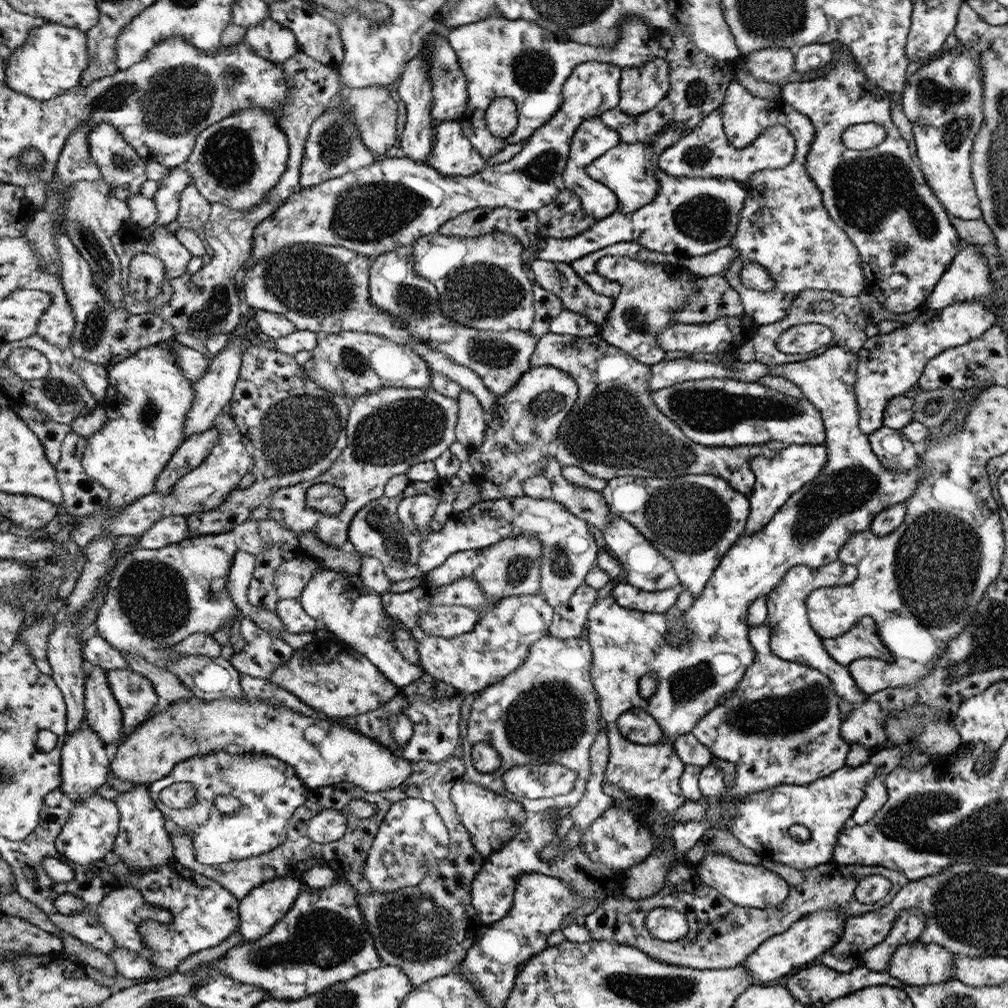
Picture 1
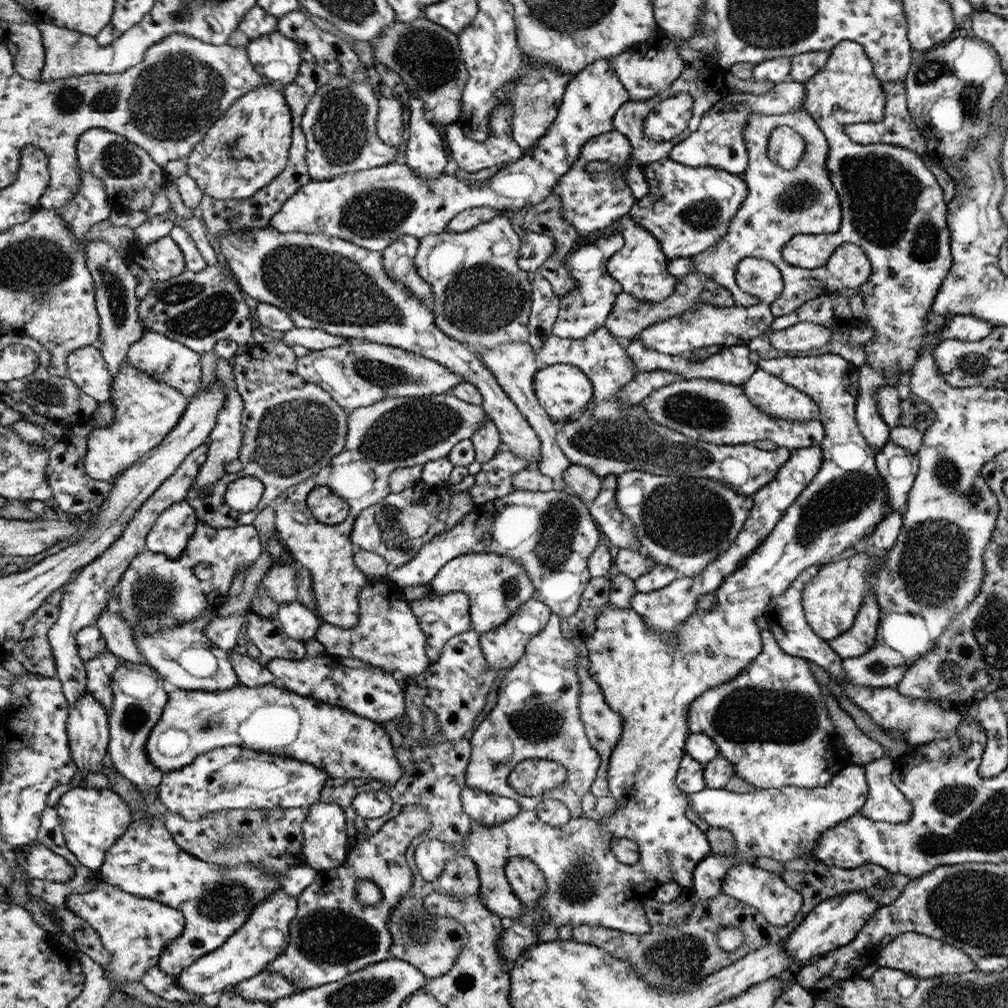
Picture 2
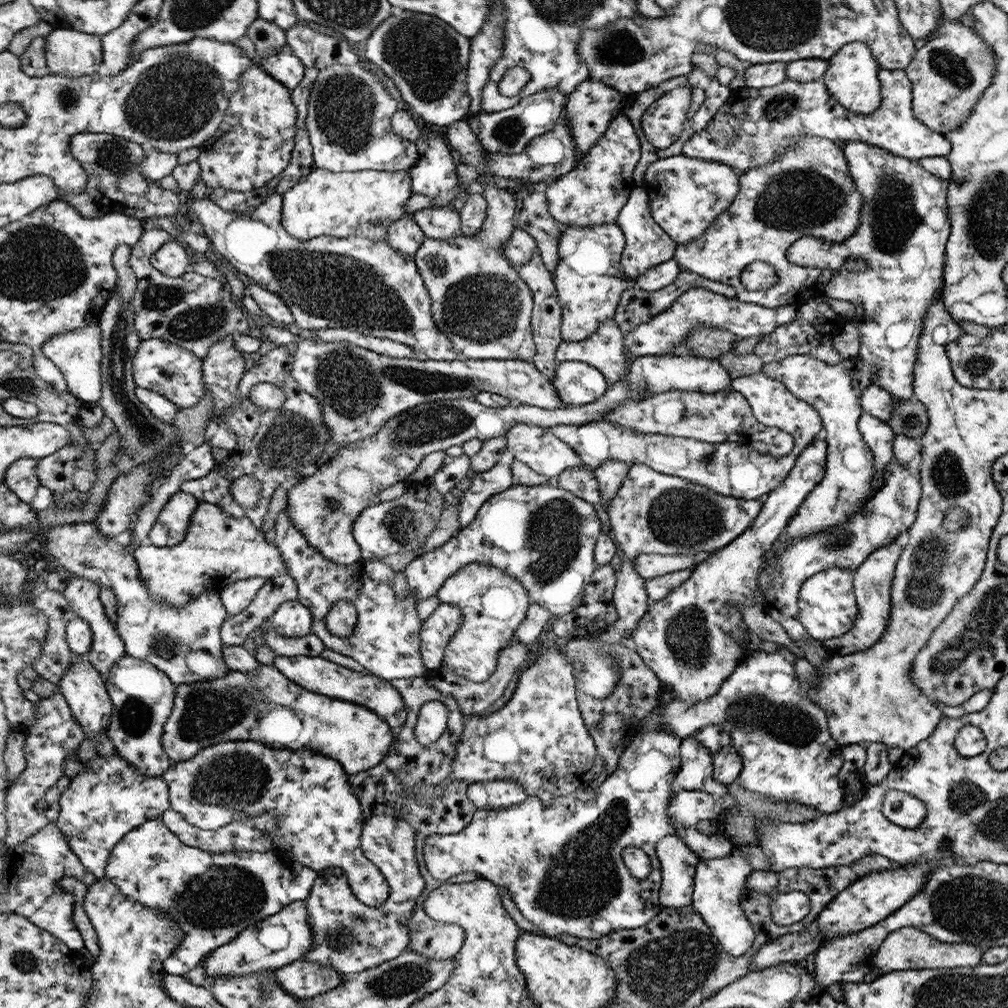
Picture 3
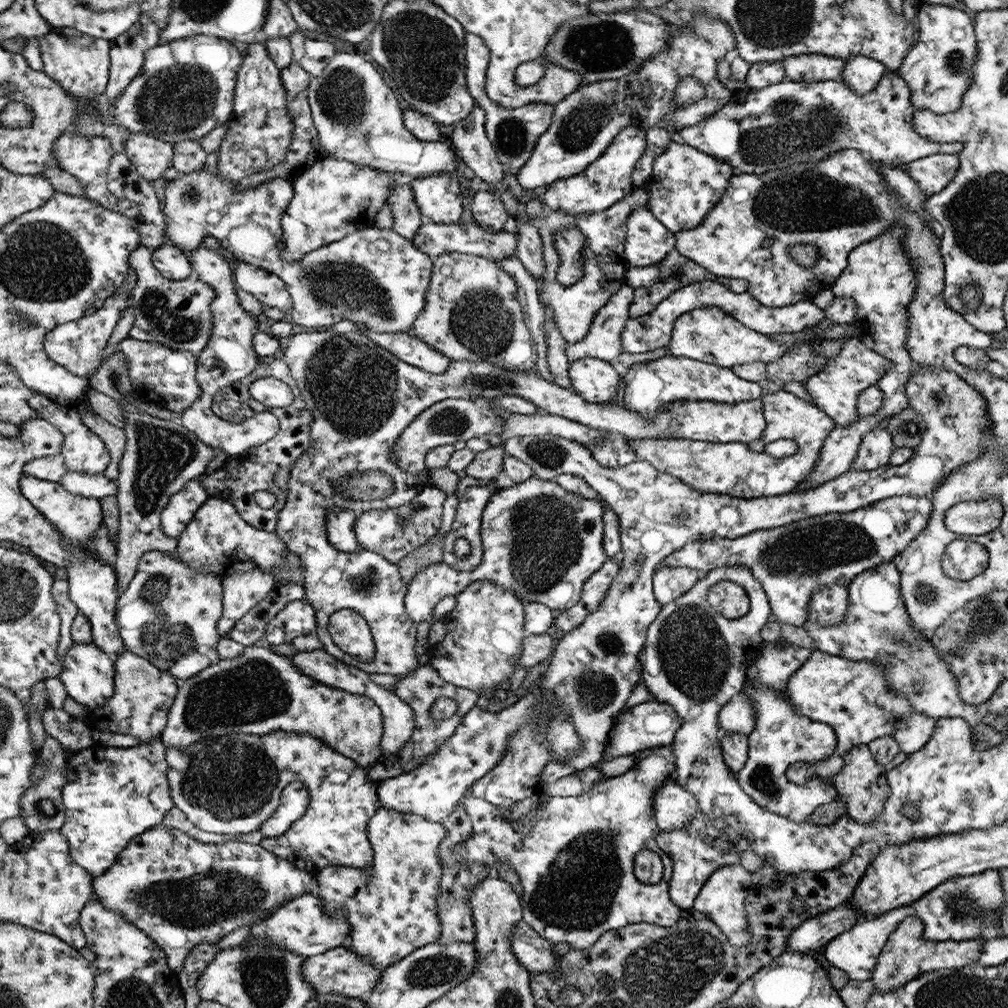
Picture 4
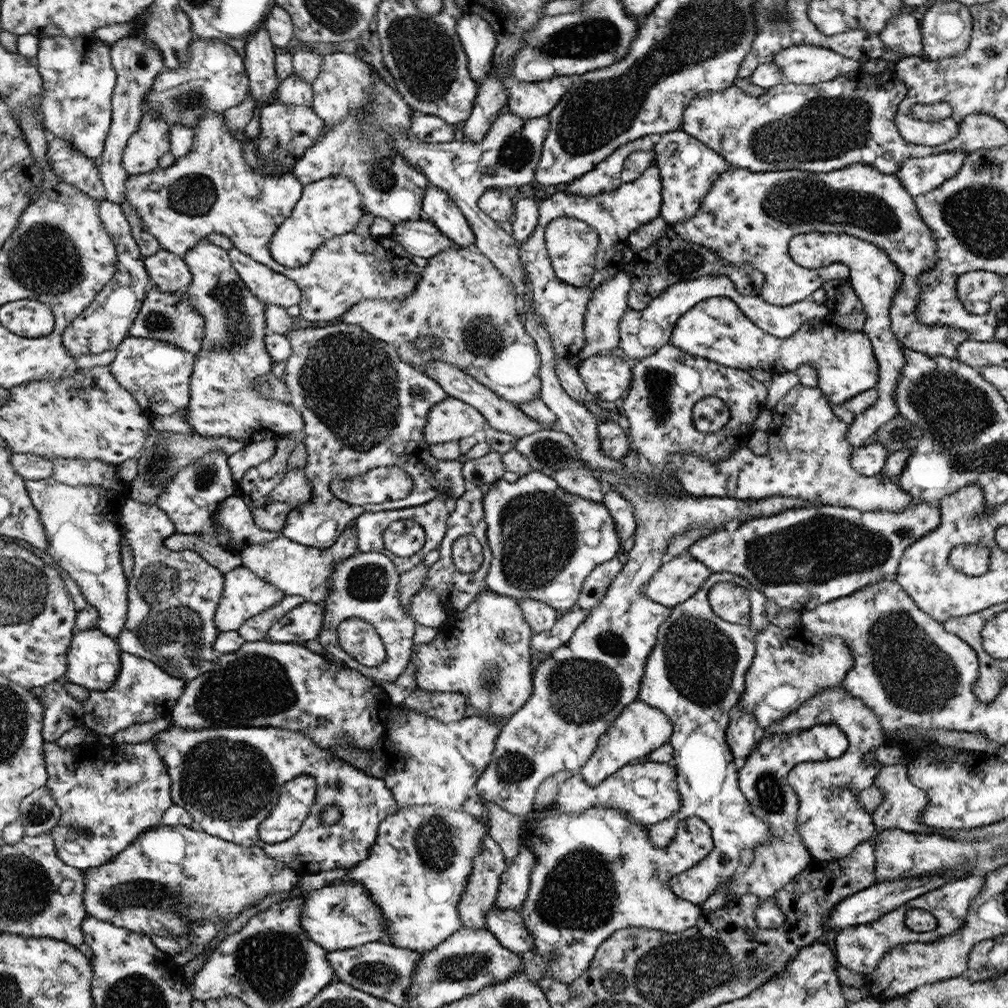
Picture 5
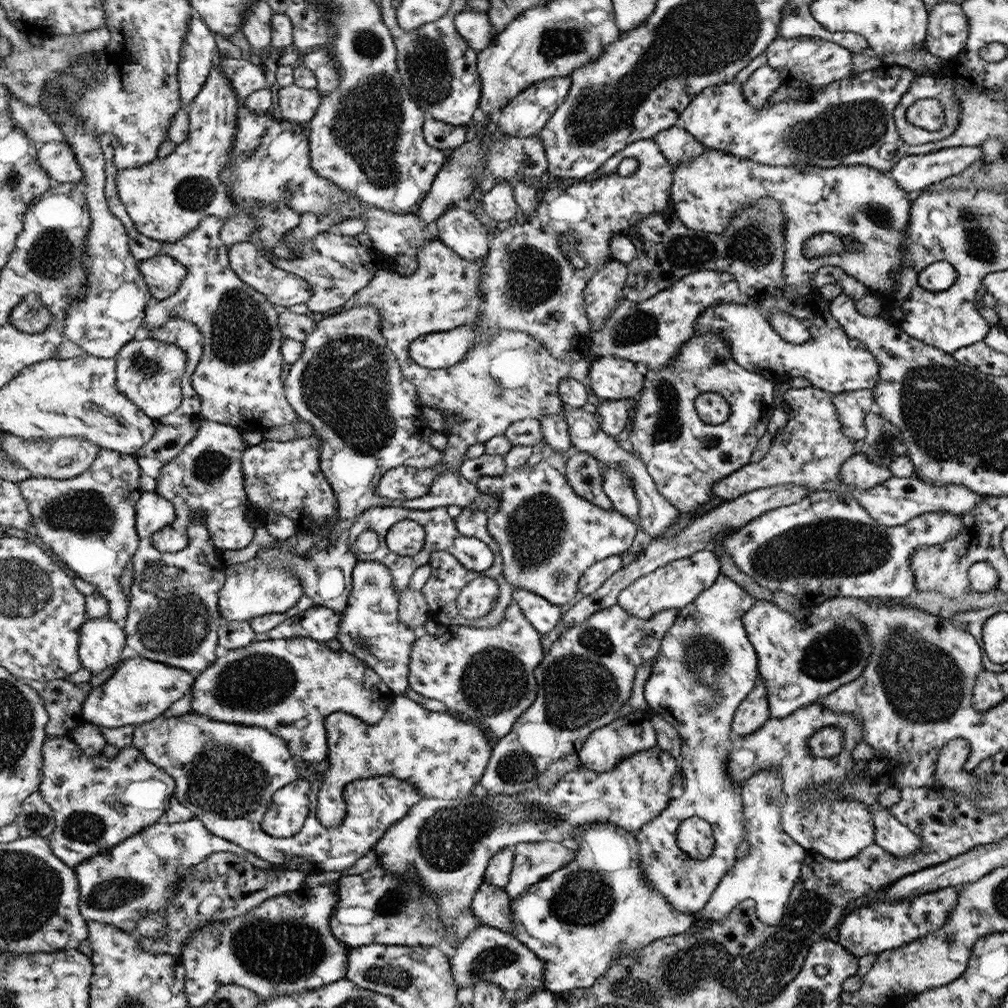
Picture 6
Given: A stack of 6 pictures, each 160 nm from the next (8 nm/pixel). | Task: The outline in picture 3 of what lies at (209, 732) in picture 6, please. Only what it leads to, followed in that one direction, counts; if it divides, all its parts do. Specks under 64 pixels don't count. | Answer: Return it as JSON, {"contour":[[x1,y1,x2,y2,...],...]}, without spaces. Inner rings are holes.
{"contour":[[253,740,221,742,204,748,189,761,173,762,161,776,169,783,171,809,179,812,186,822,201,829,216,830,230,821,253,817,258,813,276,815,278,830,271,839,281,849,288,850,289,862,298,861,315,871,337,868,350,874,353,893,366,906,382,906,389,897,389,883,378,867,364,855,361,830,364,828,364,807,349,782,350,774,336,759,310,750,274,750,265,743]]}

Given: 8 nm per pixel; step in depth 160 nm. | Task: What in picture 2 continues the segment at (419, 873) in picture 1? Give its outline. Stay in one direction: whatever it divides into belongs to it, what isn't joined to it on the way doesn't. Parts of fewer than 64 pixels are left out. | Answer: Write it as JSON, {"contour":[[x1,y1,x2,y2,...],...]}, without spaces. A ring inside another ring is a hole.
{"contour":[[405,806,376,834,349,851,344,865,318,872,317,880,297,896,297,914,290,922,286,952,272,962,273,972,284,974,290,983,304,990,341,981,358,970,392,959,389,914,401,904,415,879,405,852,410,842,429,828,431,814,425,806],[361,878,373,880,380,886,384,898,377,905,366,906,357,897,356,884]]}

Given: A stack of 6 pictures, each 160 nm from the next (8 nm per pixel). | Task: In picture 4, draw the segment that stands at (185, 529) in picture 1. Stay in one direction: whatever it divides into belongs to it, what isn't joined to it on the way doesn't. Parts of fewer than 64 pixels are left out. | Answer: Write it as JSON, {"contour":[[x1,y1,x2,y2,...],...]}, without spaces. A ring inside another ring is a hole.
{"contour":[[205,472,187,484,185,489,173,494,169,505,162,510,161,526,170,539,177,540,181,537,189,522,196,517,198,510,209,500,210,492,206,491,205,484,202,484,202,478,208,474,209,472]]}

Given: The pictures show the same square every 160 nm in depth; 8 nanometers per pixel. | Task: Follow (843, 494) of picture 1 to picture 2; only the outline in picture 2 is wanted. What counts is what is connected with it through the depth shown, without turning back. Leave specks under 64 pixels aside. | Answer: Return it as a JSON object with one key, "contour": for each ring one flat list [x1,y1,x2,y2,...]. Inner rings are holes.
{"contour":[[832,353,760,359,757,366,808,395,818,405,818,419,825,427,825,438,821,445,824,464,810,485,806,486,805,491,790,506,790,514,782,518,782,526,778,526,778,530,770,534,766,546,762,546,762,550,758,550,758,554,754,554,750,562,745,562,715,590,716,606,709,612,694,614,681,626,675,647,670,646,670,642,666,642,662,634,646,625,641,615,633,609,622,610,610,603,600,610,600,616,596,620,597,629,584,643,589,652,589,675,600,685,610,710,617,712,623,720,621,735,612,750,607,770,611,796,622,807,610,817,572,818,562,828,554,828,542,822,535,810,521,810,512,820,502,824,488,826,484,822,473,823,461,849,477,863,481,879,478,892,480,897,501,918,514,918,525,912,524,903,518,899,518,894,512,889,505,874,509,860,512,857,522,857,531,860,546,877,547,893,539,898,539,907,552,926,594,925,638,935,649,932,649,919,642,902,656,896,657,887,671,880,690,888,693,870,712,854,712,843,709,842,708,835,685,815,689,808,689,794,676,783,681,759,685,757,685,742,692,732,689,729,690,705,707,690,732,680,760,656,763,641,756,618,765,613,773,597,782,594,806,568,829,565,843,557,847,550,864,543,887,515,889,493,885,480,877,470,876,450,862,436,855,417,859,366],[618,837,631,838,637,842,639,859,635,865,622,863,613,854,612,840]]}

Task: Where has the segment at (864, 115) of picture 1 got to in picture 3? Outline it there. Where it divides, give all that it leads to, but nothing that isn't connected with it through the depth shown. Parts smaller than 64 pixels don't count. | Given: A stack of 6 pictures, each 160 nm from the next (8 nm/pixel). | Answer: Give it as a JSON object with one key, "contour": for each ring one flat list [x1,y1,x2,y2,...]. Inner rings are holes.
{"contour":[[850,42,828,62,829,70,820,80,828,87,832,97,858,114,872,114,881,103,881,84,878,78,880,69,872,57,870,47,866,43],[848,142,842,145,850,173,856,181,857,189,864,195,864,208,861,210,861,224,849,240,841,243,821,241,807,236,794,242,788,250,788,259,798,266,810,266,821,270,834,270,834,279,827,284,825,295,836,300,852,302,856,308,856,320,862,322,859,327,859,357,866,364,877,366,873,384,882,387,894,396,896,403,914,396,914,373,917,350,926,313,933,305,935,297,944,288,946,257,945,245,948,244,952,224,948,215,948,190,950,180,930,174,920,161,893,155,890,151,871,144],[864,259,867,264,864,271,846,271,845,264,850,260]]}

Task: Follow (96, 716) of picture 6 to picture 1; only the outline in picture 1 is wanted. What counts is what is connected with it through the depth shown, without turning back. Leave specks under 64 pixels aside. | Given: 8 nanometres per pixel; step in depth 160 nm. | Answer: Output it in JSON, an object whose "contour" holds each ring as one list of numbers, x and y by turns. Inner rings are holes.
{"contour":[[132,669,109,672,110,686,113,687,114,698,121,705,124,715,123,736,112,744,111,753,116,753,120,742,133,734,142,724,152,717,155,706,161,702,150,678],[136,784,131,791,120,793,116,797,120,811,120,834,115,842,115,854,125,859,133,870,153,870,158,865,167,864,174,859,174,847,171,835,164,829,165,817,152,799,152,784]]}

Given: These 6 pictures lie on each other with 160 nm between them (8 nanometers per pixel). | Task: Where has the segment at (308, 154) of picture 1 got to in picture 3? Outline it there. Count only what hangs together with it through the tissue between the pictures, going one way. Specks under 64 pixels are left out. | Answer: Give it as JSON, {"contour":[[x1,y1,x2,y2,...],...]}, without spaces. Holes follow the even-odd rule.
{"contour":[[360,64,334,65,320,72,314,81,309,97,309,138,313,145,314,167,334,172,358,172,363,170,403,171,412,168,419,160,420,152,414,142,404,139,394,131,392,118,396,113,396,100,382,88,382,84,368,74]]}

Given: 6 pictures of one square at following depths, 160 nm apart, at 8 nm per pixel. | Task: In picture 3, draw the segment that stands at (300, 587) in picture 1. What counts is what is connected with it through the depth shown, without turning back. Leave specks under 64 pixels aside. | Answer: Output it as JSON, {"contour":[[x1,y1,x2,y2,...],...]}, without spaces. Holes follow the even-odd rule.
{"contour":[[288,573,265,579,265,584,250,601,250,606,240,614,227,618,221,625,223,646,242,645,248,634,260,628,283,603,296,599,296,581]]}

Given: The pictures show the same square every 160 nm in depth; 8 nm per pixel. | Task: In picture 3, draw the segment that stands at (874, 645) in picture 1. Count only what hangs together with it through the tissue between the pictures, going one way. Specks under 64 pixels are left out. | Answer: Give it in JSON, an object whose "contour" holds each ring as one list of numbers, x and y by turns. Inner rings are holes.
{"contour":[[894,542,890,546,882,546,876,553,855,570,853,589,857,600,857,617,854,619,853,627,842,636,821,640,821,644,828,650,831,656,854,654,872,648,878,641,882,640,886,628,891,621,892,586,895,578,897,560,902,555,903,548]]}

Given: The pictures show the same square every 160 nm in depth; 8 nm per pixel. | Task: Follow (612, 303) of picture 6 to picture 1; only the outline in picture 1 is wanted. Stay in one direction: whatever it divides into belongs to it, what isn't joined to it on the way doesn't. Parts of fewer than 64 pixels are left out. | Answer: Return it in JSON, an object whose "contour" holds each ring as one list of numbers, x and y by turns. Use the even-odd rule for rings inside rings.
{"contour":[[546,333,537,342,536,352,532,356,532,367,552,366,572,375,579,387,579,397,570,414,565,418,557,440,553,445,553,454,562,466,579,466,587,474,606,480,619,476,648,478,674,478,684,474,710,474,726,479,742,494,749,494,756,485,757,476,754,475,749,460,752,457,763,456,774,458,775,450,766,445,740,446,702,446,686,435,681,427,668,418,653,401,653,391,649,387,649,374,652,366,640,364,626,351,620,350,613,344,606,342,600,334,589,337,578,335,561,335]]}

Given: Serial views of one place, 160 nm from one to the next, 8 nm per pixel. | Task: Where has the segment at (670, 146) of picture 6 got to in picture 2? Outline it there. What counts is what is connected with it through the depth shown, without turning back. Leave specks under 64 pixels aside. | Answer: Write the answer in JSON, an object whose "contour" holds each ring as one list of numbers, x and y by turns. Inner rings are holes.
{"contour":[[668,156,646,164,643,170,649,181,649,193,637,200,627,214,641,223,646,230,652,231,652,236,661,242,665,261,696,256,720,242,721,238,729,233,730,221,748,196,748,187,742,176,713,166,684,166]]}

